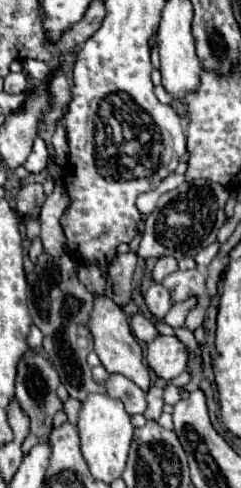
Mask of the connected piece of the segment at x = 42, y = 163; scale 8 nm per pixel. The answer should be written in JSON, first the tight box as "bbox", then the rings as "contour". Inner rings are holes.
{"bbox":[24,137,50,173],"contour":[[[36,137],[34,147],[32,147],[32,153],[30,153],[30,157],[28,157],[28,161],[26,161],[24,167],[26,167],[30,173],[40,173],[40,171],[46,169],[48,159],[50,159],[50,155],[48,155],[46,143],[44,143],[40,137]]]}

